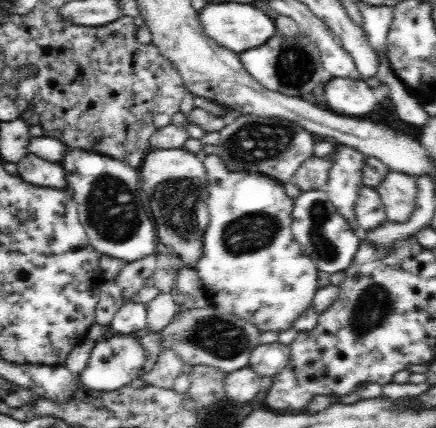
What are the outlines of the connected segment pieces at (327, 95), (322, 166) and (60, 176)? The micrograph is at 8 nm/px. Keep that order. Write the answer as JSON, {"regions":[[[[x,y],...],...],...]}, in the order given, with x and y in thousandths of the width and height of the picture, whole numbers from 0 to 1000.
{"regions":[[[[759,180],[739,224],[757,257],[805,273],[830,276],[872,248],[837,185]]],[[[755,362],[704,369],[672,407],[667,428],[679,430],[693,446],[743,439],[761,386],[764,376]]],[[[67,357],[39,381],[41,411],[64,428],[128,442],[151,442],[154,409],[135,381],[122,381]]]]}

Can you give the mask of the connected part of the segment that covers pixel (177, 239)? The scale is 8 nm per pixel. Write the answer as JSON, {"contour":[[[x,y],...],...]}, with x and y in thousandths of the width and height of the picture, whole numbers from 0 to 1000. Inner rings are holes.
{"contour":[[[353,346],[335,362],[317,400],[326,416],[326,439],[344,458],[344,486],[349,486],[349,505],[358,519],[365,584],[378,584],[383,591],[397,586],[413,600],[420,626],[445,629],[454,607],[466,598],[463,551],[468,551],[468,537],[479,519],[479,495],[472,481],[477,451],[468,449],[475,425],[463,362],[440,357],[424,346]]]}

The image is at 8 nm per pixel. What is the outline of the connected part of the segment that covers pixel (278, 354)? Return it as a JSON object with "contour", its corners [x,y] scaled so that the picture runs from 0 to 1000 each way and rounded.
{"contour":[[[628,799],[628,804],[596,804],[571,827],[571,853],[599,881],[638,874],[665,836],[665,811]]]}

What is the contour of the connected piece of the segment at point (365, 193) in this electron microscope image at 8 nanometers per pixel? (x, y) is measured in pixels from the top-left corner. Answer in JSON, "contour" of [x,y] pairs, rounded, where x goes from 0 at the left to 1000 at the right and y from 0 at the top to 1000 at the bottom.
{"contour":[[[830,432],[823,439],[812,502],[817,502],[826,537],[858,537],[890,516],[869,449],[849,435]]]}

